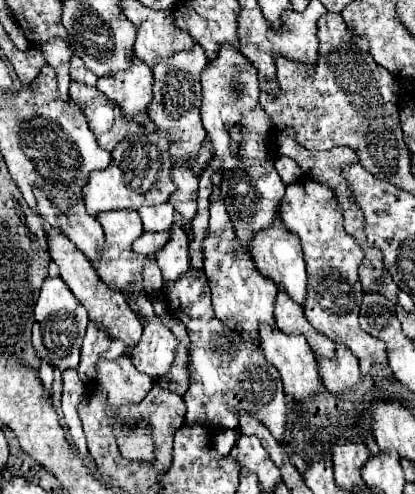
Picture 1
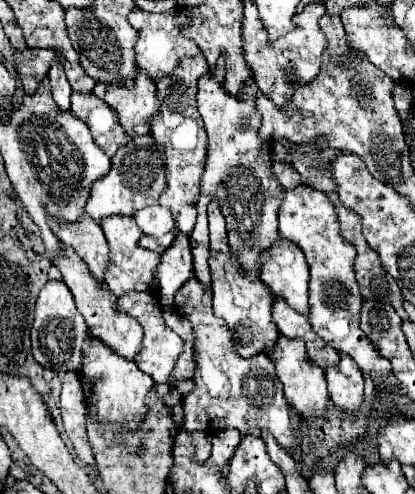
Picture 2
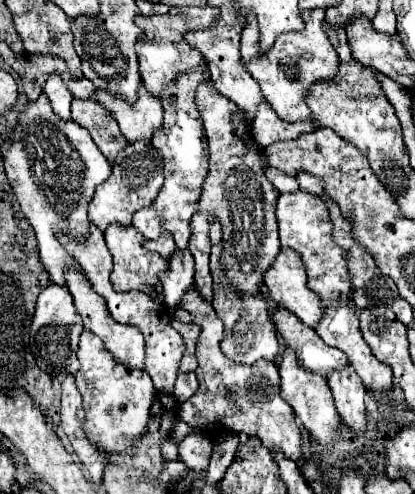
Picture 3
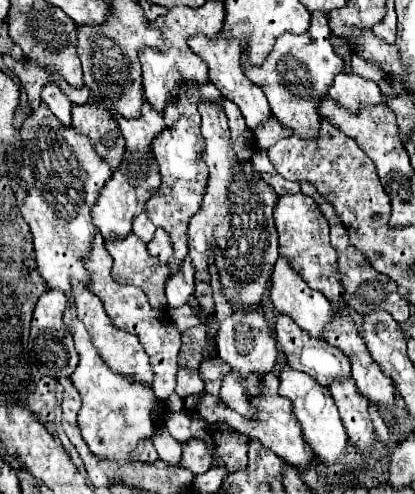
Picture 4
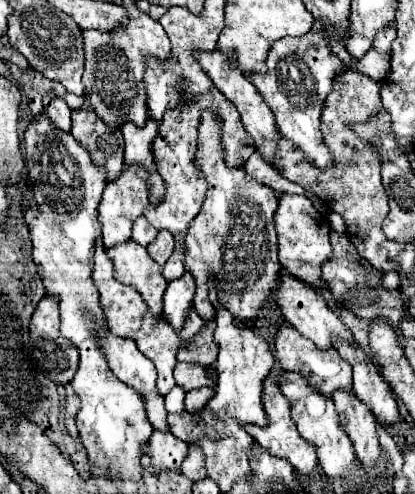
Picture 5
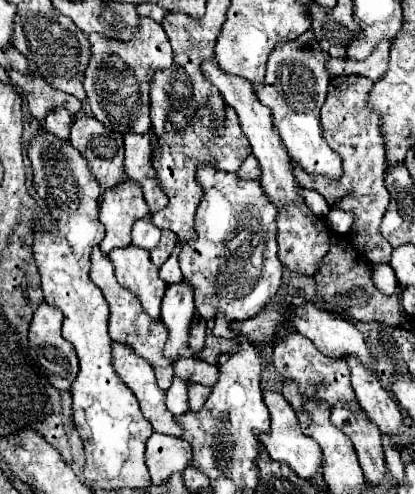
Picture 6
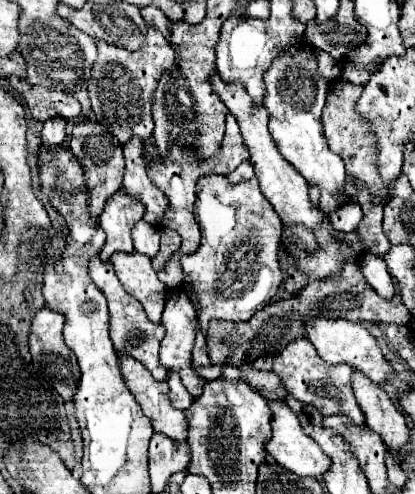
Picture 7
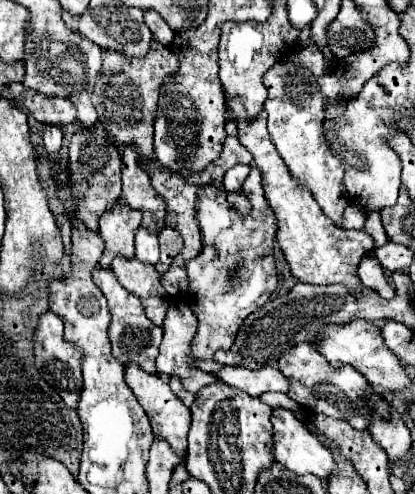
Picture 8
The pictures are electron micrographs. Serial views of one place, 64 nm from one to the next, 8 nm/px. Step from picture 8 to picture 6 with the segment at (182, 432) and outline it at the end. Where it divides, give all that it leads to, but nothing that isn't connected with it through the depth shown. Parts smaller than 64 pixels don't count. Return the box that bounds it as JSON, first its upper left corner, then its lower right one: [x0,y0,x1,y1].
[112,342,182,438]

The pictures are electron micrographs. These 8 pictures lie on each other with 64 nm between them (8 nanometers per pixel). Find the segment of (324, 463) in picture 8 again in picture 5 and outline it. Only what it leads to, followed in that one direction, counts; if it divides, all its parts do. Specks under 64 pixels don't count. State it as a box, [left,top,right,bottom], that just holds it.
[248,378,318,476]

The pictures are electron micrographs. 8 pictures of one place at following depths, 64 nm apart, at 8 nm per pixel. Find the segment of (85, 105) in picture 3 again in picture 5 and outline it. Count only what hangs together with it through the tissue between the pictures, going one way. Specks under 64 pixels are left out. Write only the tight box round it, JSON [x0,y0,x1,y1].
[72,110,124,182]

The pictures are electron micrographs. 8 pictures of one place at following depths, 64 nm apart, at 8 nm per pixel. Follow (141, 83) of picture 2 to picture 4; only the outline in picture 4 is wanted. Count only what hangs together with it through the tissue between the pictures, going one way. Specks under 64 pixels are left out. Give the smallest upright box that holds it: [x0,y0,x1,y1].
[116,102,164,154]

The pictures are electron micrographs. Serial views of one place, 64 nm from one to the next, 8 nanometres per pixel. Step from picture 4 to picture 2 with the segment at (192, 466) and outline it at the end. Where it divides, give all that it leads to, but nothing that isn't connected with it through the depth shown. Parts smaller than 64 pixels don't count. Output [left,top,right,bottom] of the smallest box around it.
[190,430,212,464]

